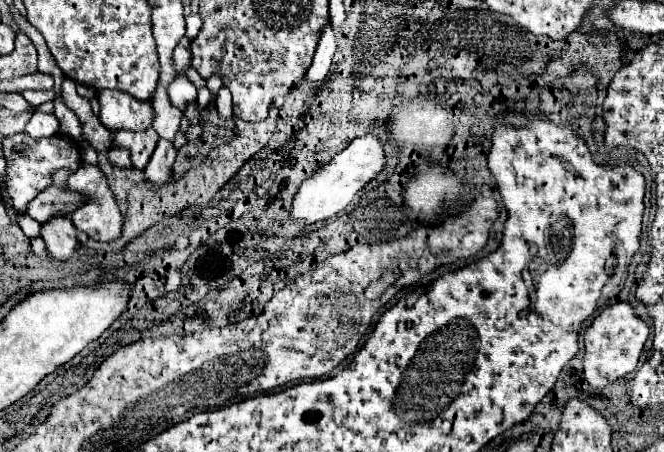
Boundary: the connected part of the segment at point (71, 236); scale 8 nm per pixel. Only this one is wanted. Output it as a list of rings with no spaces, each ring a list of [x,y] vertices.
[[[68,218],[52,220],[50,224],[42,226],[42,238],[46,242],[46,252],[56,262],[68,262],[78,248],[78,234],[74,224]]]

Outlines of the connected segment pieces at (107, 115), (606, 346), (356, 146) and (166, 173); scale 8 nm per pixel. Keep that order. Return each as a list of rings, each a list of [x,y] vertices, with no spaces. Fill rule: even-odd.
[[[98,92],[100,100],[100,122],[110,130],[132,130],[140,132],[152,126],[154,108],[150,100],[134,100],[126,94]]]
[[[616,302],[604,308],[584,332],[584,378],[594,388],[604,388],[618,378],[628,376],[638,366],[640,352],[648,340],[648,324],[634,312],[630,302]]]
[[[366,134],[348,144],[346,150],[342,150],[332,162],[322,166],[314,172],[298,190],[294,204],[292,204],[292,218],[302,218],[306,222],[320,222],[334,218],[338,212],[342,212],[354,198],[354,194],[362,188],[366,188],[368,182],[372,182],[386,166],[386,154],[384,144],[376,134]]]
[[[160,140],[158,142],[158,148],[154,150],[154,154],[150,158],[150,162],[142,170],[144,172],[144,178],[154,186],[154,190],[162,188],[170,180],[174,160],[176,160],[176,150],[174,150],[172,142]]]

